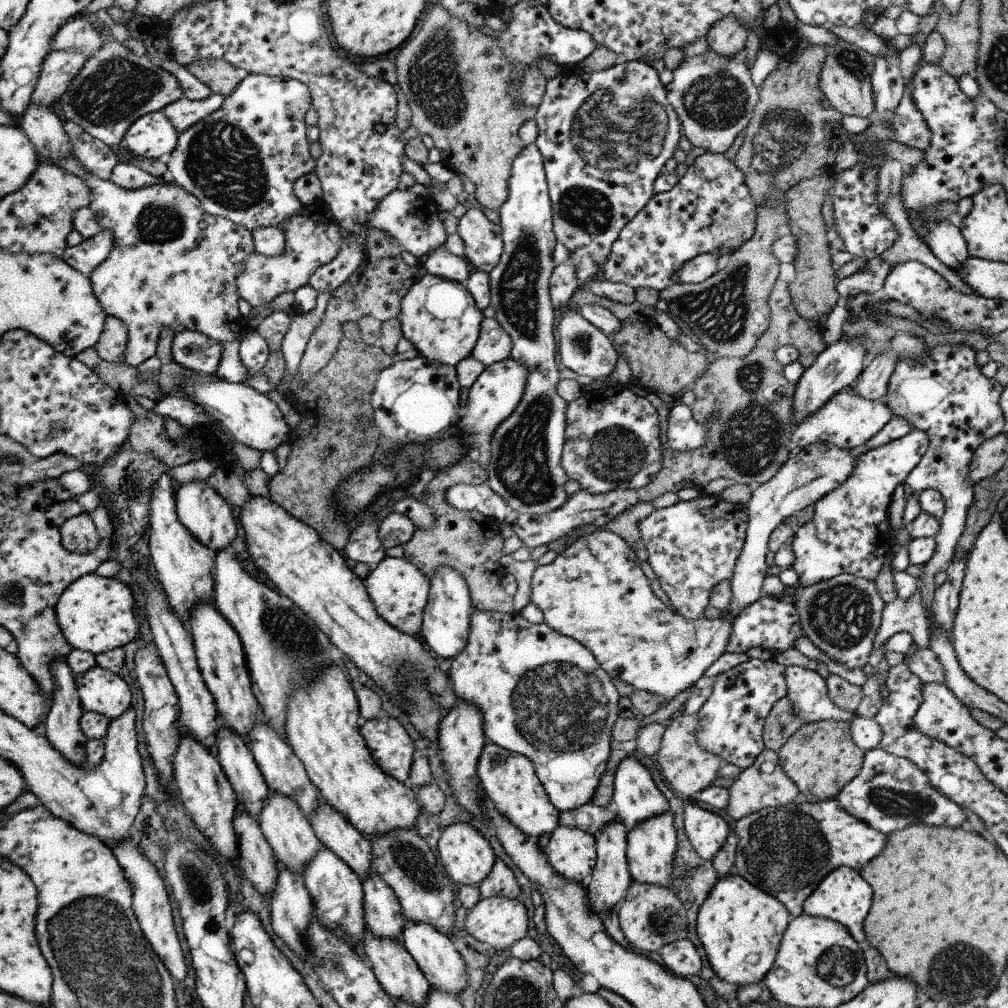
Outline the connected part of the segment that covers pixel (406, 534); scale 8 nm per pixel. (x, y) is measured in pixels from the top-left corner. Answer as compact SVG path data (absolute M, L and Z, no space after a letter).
M394 510L380 524L378 536L380 536L382 546L388 550L391 547L407 544L412 539L415 530L414 522L406 514L400 514Z

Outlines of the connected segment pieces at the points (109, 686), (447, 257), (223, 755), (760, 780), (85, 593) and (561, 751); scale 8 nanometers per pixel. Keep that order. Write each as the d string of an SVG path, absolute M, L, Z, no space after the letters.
M96 666L86 674L75 675L83 711L98 712L111 720L132 707L132 694L120 676Z
M446 244L440 246L440 248L436 248L436 250L432 250L428 254L424 266L426 267L425 270L428 270L428 273L433 276L464 284L466 283L466 278L470 276L473 270L464 257L454 256L446 248Z
M221 725L218 734L216 734L215 758L219 761L223 772L227 774L228 781L232 784L238 807L244 808L244 812L248 812L250 816L258 816L264 808L264 802L268 798L270 789L245 738Z
M765 748L755 758L752 766L741 769L741 773L736 778L735 783L730 786L726 812L737 821L766 807L784 806L792 802L798 796L798 792L799 788L782 770L777 752Z
M96 573L82 576L63 593L55 611L58 626L68 644L94 656L128 644L140 631L134 594L116 577L103 578Z
M474 609L466 648L454 658L448 674L458 699L480 710L485 739L506 751L526 756L559 813L570 813L592 802L610 758L610 732L619 720L621 697L588 648L544 623L530 624L520 613L507 616Z

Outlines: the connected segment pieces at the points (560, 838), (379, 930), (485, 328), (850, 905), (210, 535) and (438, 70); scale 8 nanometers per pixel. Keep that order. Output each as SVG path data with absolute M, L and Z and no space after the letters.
M559 825L550 836L545 854L556 874L568 882L585 885L597 860L596 840L578 828Z
M376 872L362 878L367 929L380 938L400 940L404 916L392 888Z
M484 317L480 326L478 341L472 350L472 358L485 367L509 358L512 353L512 340L495 318Z
M843 866L827 874L818 888L808 896L803 904L803 912L815 917L838 921L848 929L856 942L864 942L863 924L872 906L872 887L859 871Z
M196 480L179 486L175 494L176 513L184 528L201 544L211 550L227 548L237 536L236 520L228 502L214 488L208 486L207 480Z
M434 4L430 12L426 12L418 34L414 32L405 42L396 56L395 64L399 91L406 96L411 111L411 125L418 130L420 136L430 136L437 149L440 149L440 140L444 140L442 158L445 166L470 178L477 188L473 195L482 208L500 209L508 198L508 180L513 161L526 148L519 138L519 129L524 122L536 116L546 92L546 78L537 65L532 66L520 80L520 106L516 106L508 92L508 84L512 80L512 64L506 62L504 52L494 37L486 36L480 29L452 16L440 4Z

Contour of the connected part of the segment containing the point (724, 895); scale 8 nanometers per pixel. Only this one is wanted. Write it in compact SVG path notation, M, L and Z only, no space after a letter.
M730 872L719 877L697 912L696 932L710 966L726 982L742 987L760 982L774 964L782 935L793 916L773 896Z

